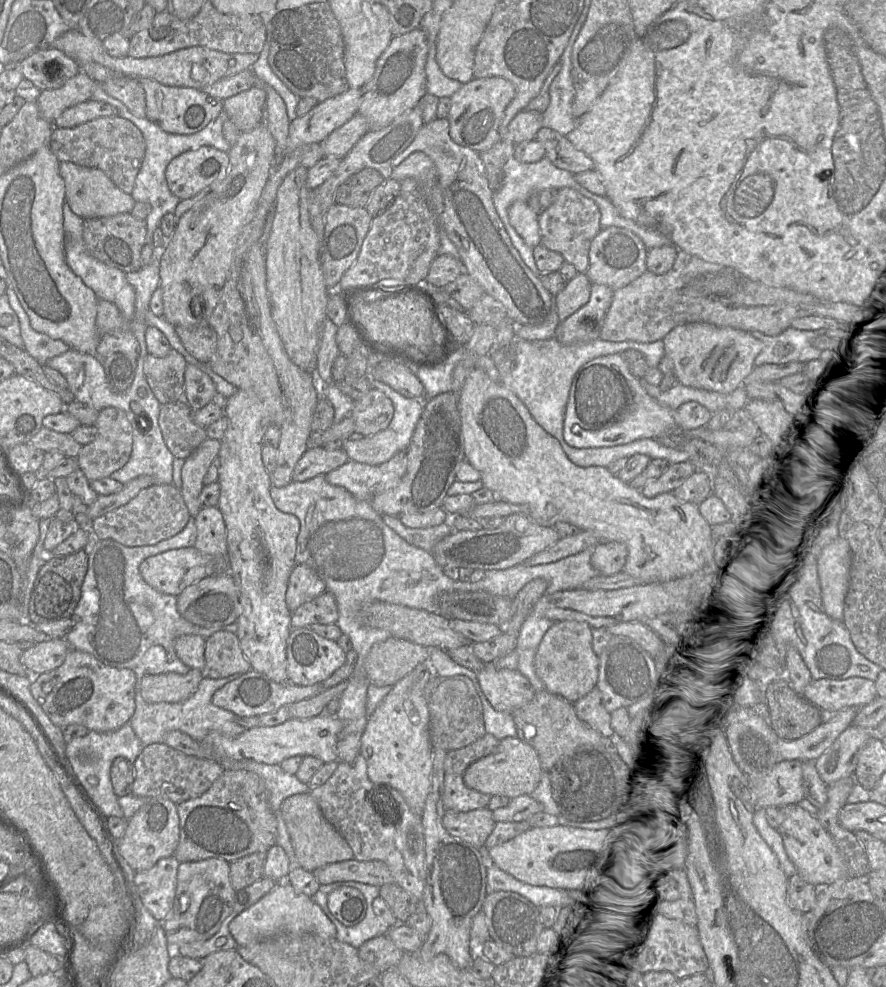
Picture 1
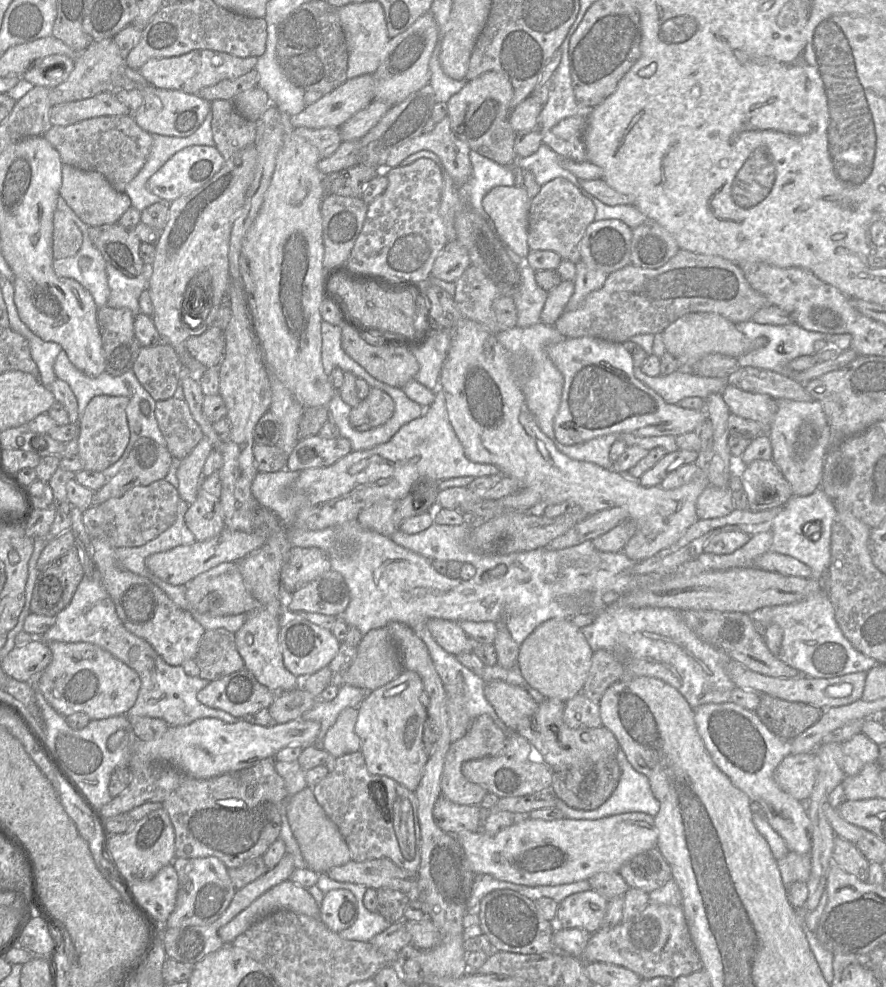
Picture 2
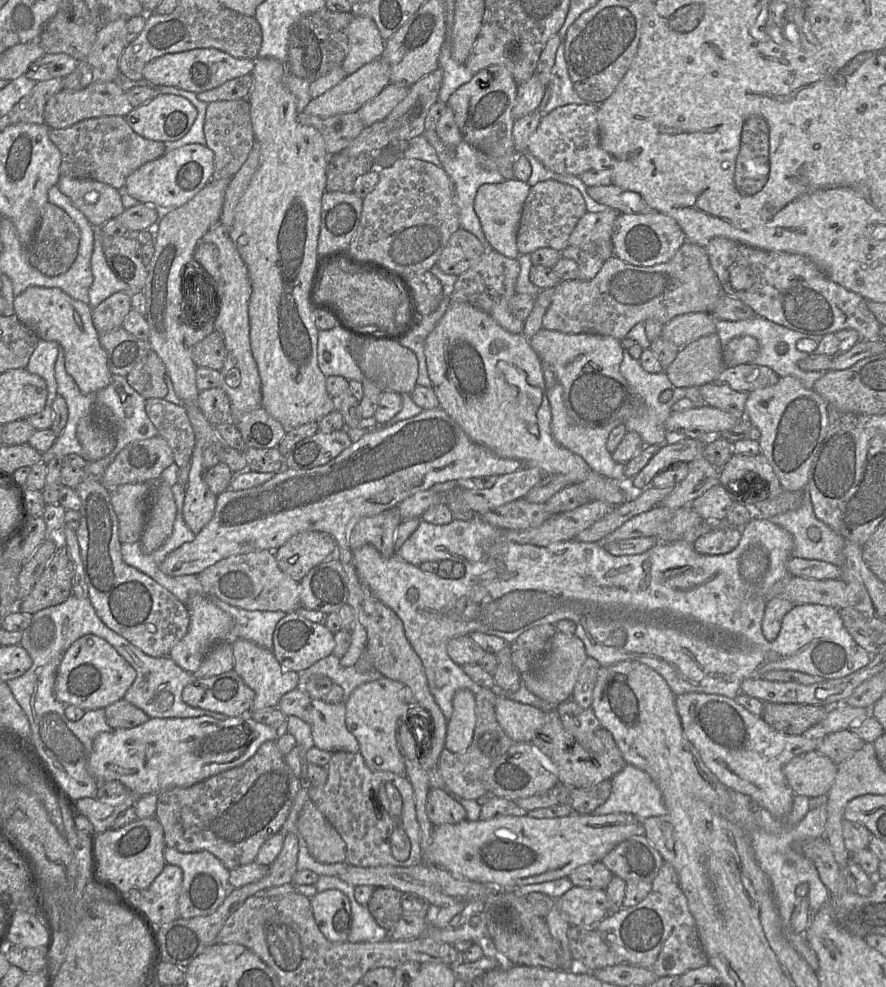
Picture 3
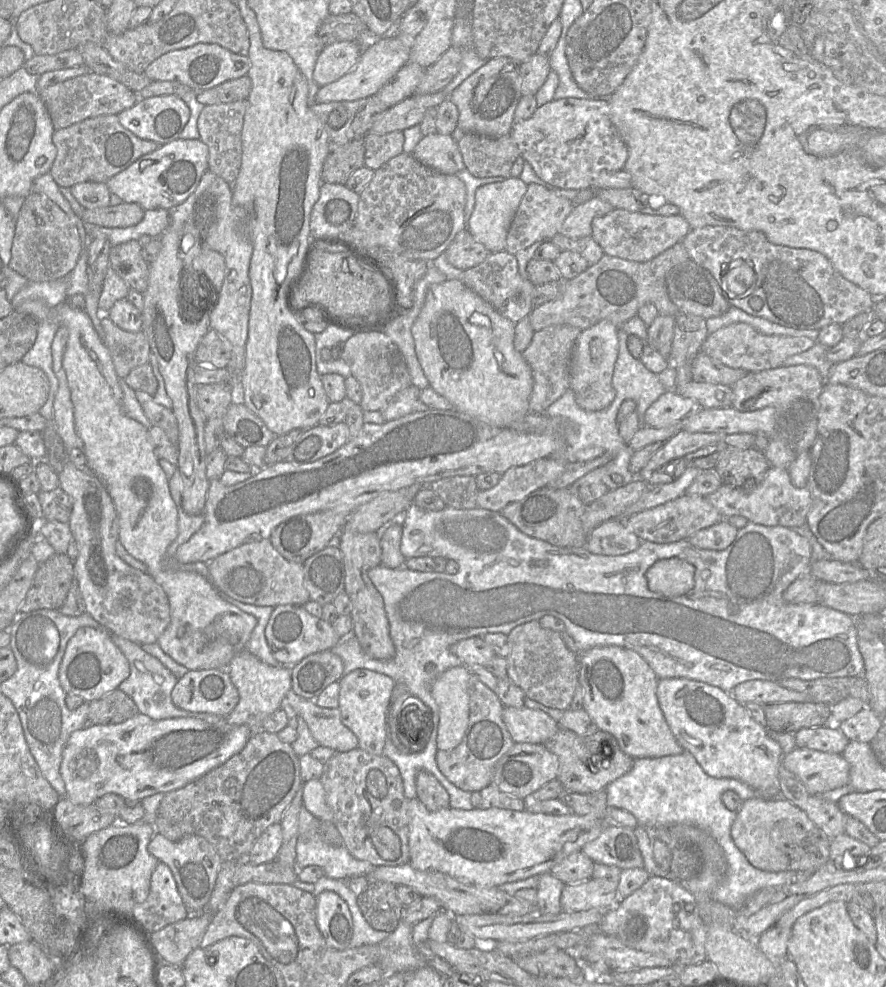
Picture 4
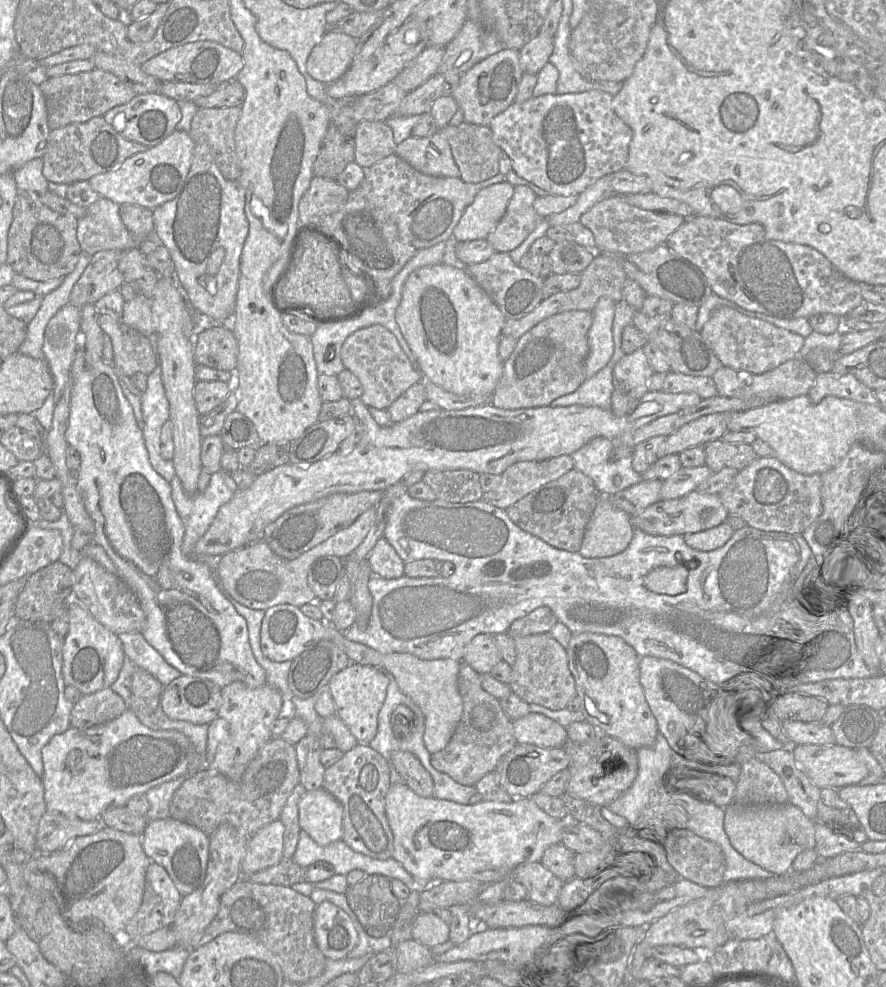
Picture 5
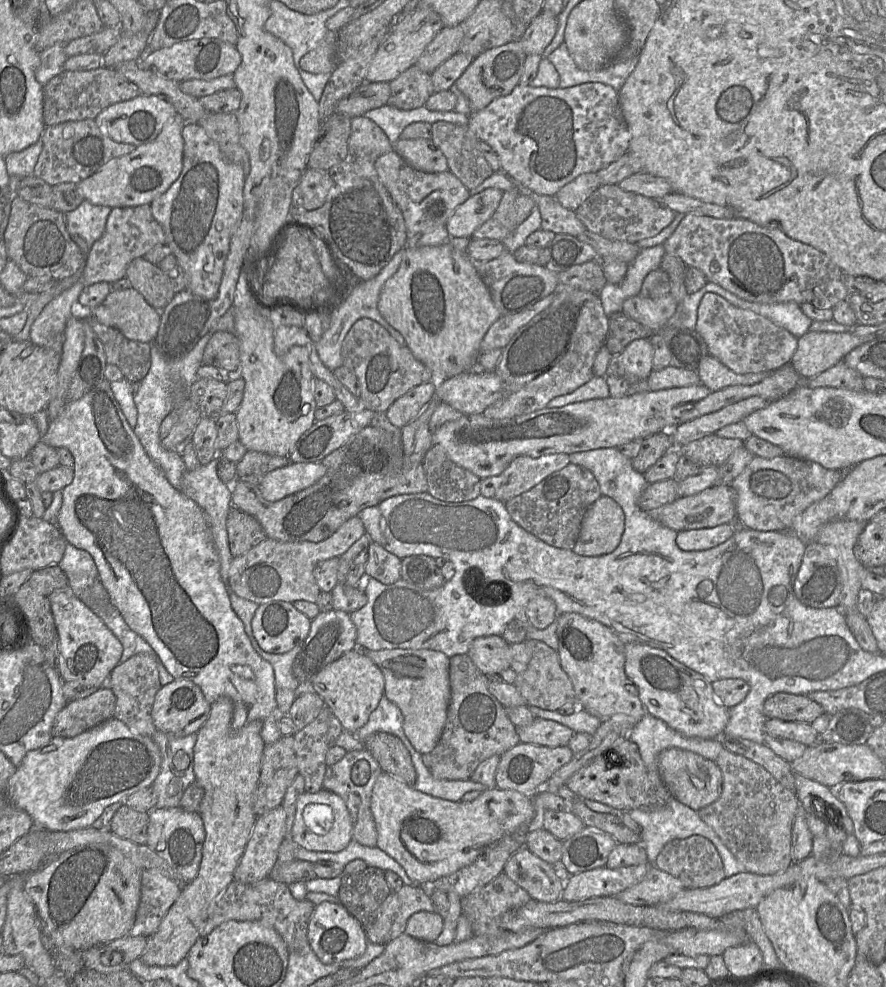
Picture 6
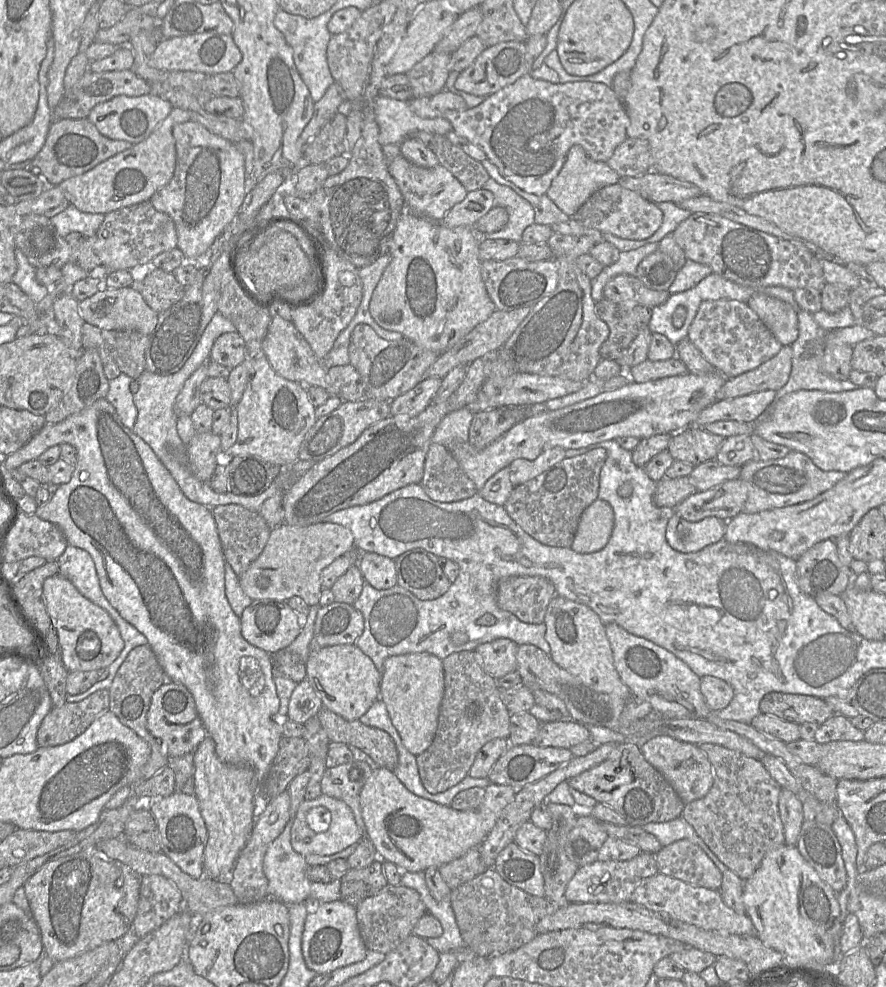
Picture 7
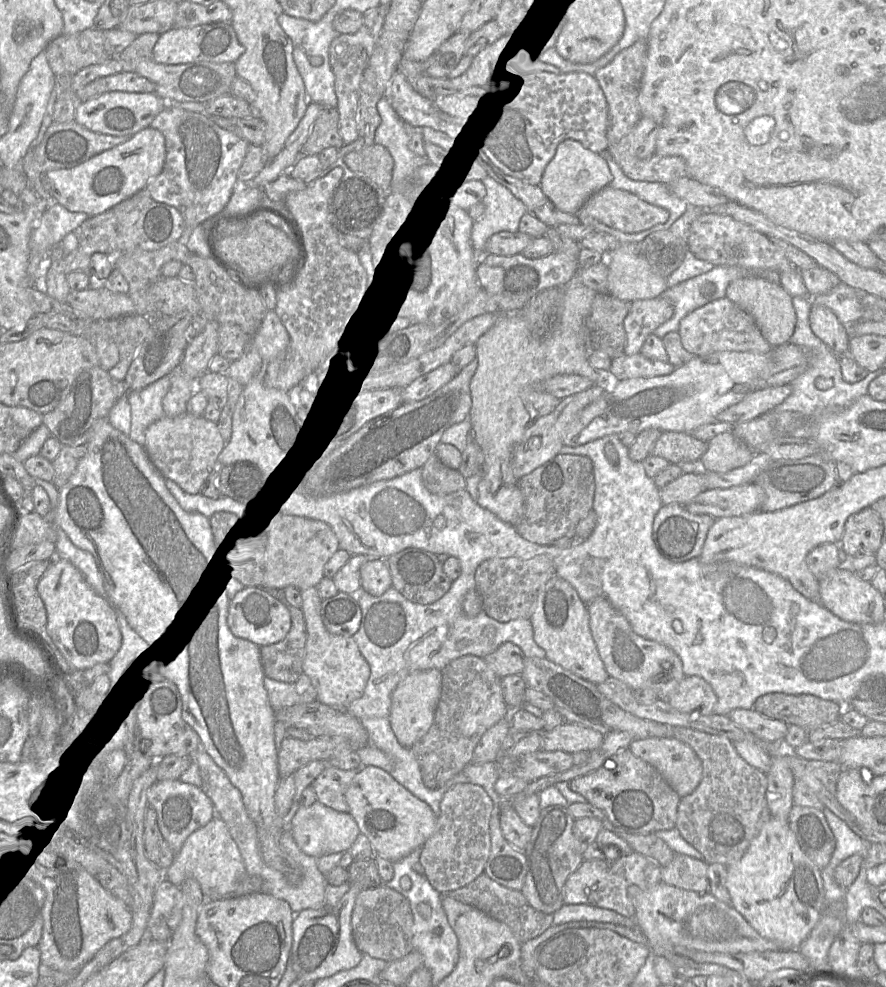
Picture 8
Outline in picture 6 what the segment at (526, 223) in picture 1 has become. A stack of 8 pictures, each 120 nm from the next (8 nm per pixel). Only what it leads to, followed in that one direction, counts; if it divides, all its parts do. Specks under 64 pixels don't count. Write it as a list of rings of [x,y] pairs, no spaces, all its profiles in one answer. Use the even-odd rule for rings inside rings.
[[[487,188],[475,195],[470,195],[447,220],[445,227],[449,236],[470,239],[473,232],[492,217],[503,193],[497,188]]]

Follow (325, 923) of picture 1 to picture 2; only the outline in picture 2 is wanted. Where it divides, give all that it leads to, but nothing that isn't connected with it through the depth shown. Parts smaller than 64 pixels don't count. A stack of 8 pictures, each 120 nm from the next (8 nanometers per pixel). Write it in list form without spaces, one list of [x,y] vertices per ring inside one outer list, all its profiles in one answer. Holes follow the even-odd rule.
[[[287,880],[262,894],[219,930],[224,943],[232,941],[261,918],[279,910],[289,910],[319,918],[319,906],[308,890]]]

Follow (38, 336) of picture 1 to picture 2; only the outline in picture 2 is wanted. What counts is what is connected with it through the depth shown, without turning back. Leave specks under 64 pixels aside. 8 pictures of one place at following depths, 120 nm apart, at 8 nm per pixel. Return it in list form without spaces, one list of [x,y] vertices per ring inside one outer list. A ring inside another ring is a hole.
[[[6,279],[2,287],[2,295],[7,307],[10,328],[27,340],[32,359],[39,369],[39,381],[45,387],[49,387],[56,379],[54,363],[62,347],[56,342],[42,340],[21,321],[14,302],[14,294],[13,283]]]

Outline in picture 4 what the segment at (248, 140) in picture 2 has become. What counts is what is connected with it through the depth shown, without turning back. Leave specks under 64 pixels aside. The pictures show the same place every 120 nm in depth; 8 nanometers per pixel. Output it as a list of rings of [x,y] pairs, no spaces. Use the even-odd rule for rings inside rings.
[[[247,99],[231,103],[207,105],[202,109],[197,122],[200,139],[207,145],[209,151],[208,170],[231,186],[235,182],[241,167],[241,133],[246,109]]]

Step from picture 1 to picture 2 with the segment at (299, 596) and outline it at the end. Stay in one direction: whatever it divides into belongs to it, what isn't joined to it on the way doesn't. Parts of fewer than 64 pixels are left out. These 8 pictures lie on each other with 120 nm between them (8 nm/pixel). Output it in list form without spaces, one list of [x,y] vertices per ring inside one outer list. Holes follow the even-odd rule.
[[[292,547],[281,569],[281,584],[294,593],[323,573],[331,570],[327,555],[316,547]]]

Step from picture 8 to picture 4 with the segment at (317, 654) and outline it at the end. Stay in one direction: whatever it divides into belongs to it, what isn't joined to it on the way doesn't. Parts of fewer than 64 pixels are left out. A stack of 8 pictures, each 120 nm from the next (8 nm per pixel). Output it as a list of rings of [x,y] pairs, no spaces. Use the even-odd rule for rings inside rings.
[[[362,668],[343,675],[338,682],[338,709],[342,723],[357,736],[359,748],[371,754],[382,755],[387,739],[387,714],[395,681],[386,674]]]

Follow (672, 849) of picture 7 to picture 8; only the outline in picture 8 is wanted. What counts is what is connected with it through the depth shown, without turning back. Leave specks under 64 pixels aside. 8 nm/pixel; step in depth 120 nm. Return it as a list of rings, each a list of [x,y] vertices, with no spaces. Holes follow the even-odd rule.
[[[675,854],[673,860],[661,868],[662,882],[698,893],[709,893],[708,864],[689,855]]]

